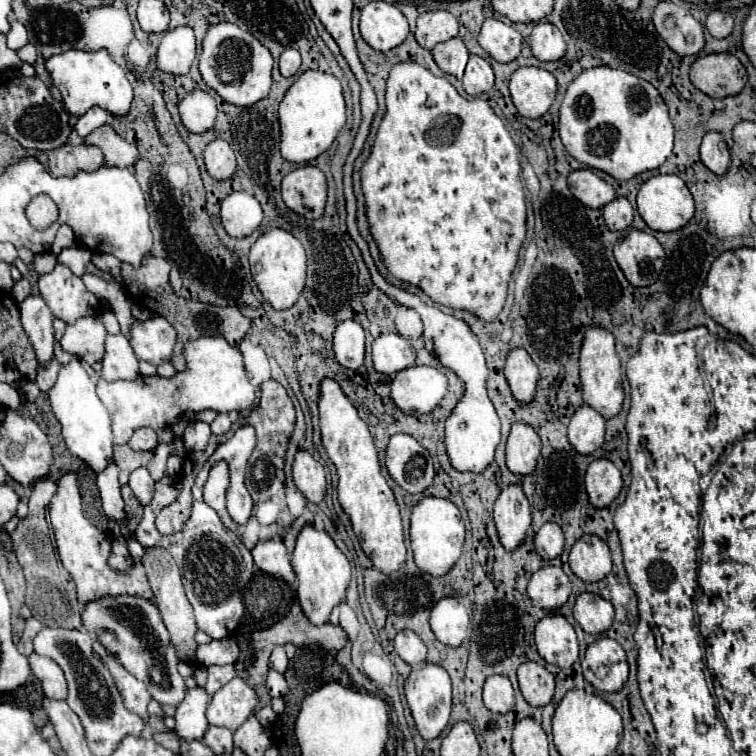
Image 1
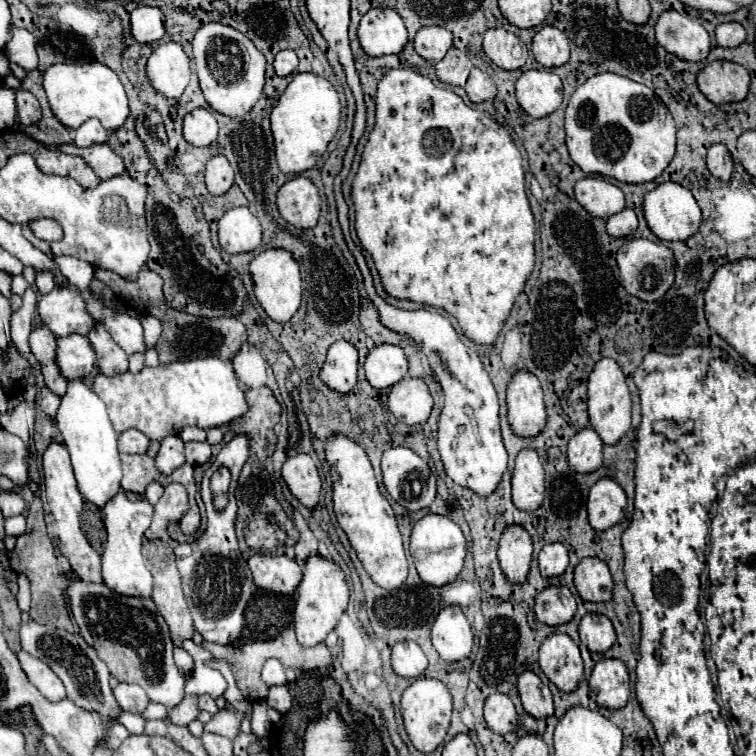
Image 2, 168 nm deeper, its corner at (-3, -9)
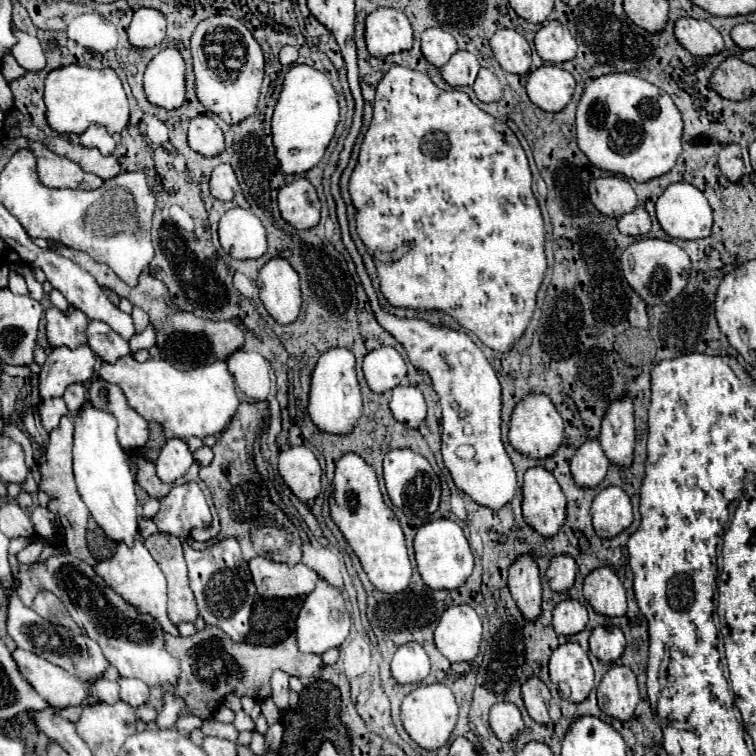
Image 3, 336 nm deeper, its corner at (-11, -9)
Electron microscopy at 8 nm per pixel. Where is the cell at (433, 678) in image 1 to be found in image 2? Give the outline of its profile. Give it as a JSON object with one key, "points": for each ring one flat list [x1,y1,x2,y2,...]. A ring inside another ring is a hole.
{"points":[[418,677,404,693,402,693,402,717,404,717,404,727,406,733,412,741,412,745,420,753,432,753,446,737,448,727,450,727,450,717,452,717,452,695,448,687,430,677]]}

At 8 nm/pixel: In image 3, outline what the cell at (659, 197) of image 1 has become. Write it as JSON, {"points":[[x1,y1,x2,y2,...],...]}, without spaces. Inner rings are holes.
{"points":[[672,183,656,201,660,227,674,239,702,239,712,233,712,209,694,185]]}

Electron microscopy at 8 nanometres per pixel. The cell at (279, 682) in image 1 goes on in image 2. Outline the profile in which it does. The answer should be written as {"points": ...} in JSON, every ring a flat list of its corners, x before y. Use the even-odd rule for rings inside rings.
{"points":[[274,685,274,687,270,687,270,693,266,697,266,703,270,707,274,707,278,713,286,713,292,707,292,697,290,697,290,693,288,693,286,687]]}

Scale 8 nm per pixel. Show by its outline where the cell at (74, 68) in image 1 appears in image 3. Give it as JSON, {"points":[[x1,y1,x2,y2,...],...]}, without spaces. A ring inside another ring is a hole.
{"points":[[80,65,58,67,48,73,46,89,46,121,58,133,84,133,88,125,98,123,108,129,110,135,118,135,128,125,128,99,118,75,108,69,90,69]]}

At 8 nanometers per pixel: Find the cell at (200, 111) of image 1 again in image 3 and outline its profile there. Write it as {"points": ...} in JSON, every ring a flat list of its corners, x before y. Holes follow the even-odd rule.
{"points":[[198,115,190,121,188,145,204,157,216,157,224,151,224,135,208,115]]}

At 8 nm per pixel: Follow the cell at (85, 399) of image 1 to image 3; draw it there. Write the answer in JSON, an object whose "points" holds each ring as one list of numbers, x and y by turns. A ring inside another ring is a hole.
{"points":[[86,403,74,417,74,427,74,477,78,493,108,539,128,543,128,547,132,547,138,535,138,499,134,493,134,477,128,465,128,455,116,439,116,419,112,413]]}

